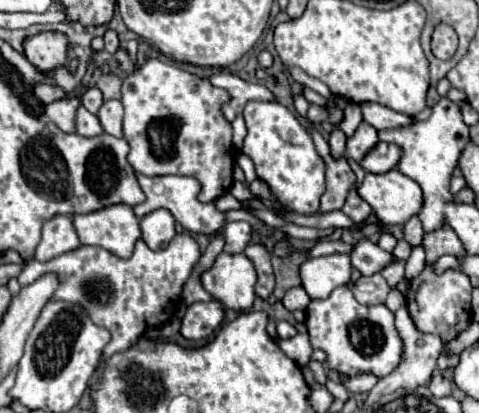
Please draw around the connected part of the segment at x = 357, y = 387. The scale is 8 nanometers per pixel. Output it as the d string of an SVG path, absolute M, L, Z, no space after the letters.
M355 375L355 377L347 377L343 381L343 385L351 393L369 393L375 383L377 383L377 377L375 375Z

